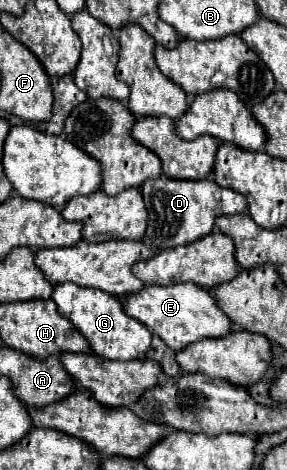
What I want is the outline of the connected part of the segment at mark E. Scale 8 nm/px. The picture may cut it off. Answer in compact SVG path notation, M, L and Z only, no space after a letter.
M189 282L189 284L173 284L173 286L145 286L145 290L127 296L125 310L139 322L143 322L153 334L159 334L161 340L173 348L175 352L185 350L189 344L203 338L223 338L231 334L231 320L217 306L215 296Z

